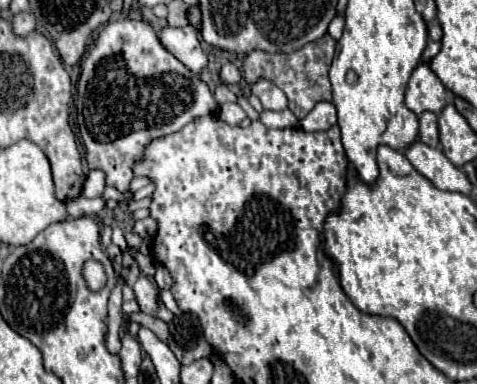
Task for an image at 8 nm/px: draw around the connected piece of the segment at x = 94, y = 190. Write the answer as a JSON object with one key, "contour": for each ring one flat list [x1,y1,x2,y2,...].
{"contour":[[90,169,88,171,88,177,84,181,84,187,82,187,82,195,88,197,88,199,94,199,94,197,102,197,104,193,104,173,100,169]]}

